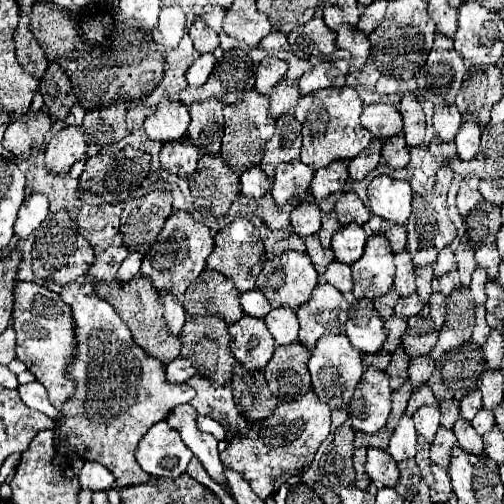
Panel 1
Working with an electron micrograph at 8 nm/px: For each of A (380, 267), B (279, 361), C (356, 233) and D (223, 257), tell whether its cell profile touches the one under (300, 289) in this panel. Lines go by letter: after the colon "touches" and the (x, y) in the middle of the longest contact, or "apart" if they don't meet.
A: apart
B: apart
C: apart
D: touches (258, 274)

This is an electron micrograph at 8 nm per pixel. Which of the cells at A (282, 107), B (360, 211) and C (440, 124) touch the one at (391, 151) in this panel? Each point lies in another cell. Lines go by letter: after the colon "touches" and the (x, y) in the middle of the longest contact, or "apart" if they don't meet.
A: apart
B: apart
C: apart

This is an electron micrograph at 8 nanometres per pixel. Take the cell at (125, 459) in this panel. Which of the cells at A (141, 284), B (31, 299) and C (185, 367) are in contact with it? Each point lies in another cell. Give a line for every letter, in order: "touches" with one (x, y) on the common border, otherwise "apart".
A: touches (127, 326)
B: touches (75, 349)
C: touches (169, 380)

